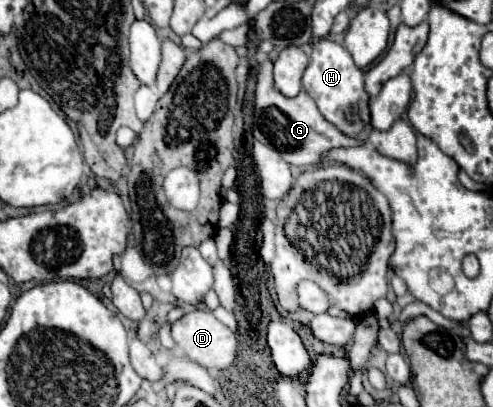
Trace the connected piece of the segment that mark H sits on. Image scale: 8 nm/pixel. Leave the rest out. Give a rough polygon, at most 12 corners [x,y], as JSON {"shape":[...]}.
{"shape":[[313,43],[303,89],[341,133],[371,123],[365,73],[343,45]]}

